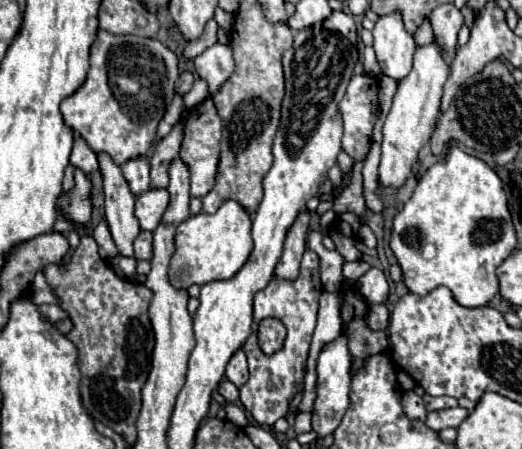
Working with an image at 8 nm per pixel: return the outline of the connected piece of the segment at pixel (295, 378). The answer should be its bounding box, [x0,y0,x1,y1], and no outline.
[241,250,323,426]

